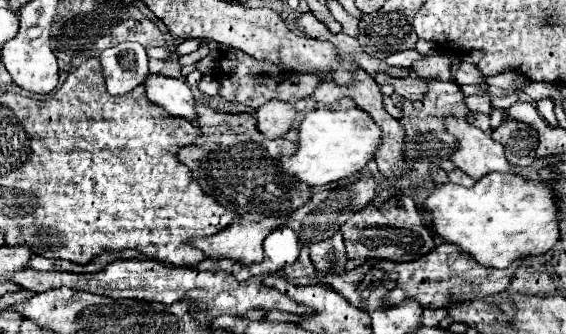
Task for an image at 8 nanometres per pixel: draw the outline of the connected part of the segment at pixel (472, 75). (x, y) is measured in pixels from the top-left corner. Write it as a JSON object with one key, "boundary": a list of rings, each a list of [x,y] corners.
{"boundary":[[[464,61],[458,65],[452,65],[452,77],[458,85],[476,85],[476,83],[484,81],[480,69],[476,65],[470,65]]]}

